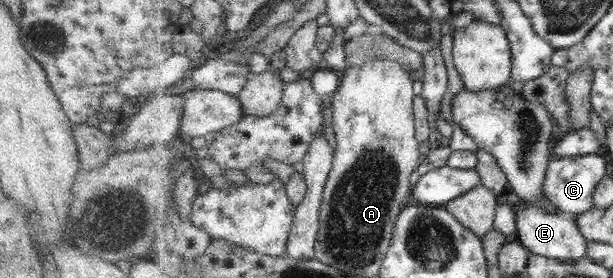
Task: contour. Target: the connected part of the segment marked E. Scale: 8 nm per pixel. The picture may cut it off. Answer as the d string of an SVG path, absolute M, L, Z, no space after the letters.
M525 203L511 206L515 210L516 233L519 242L531 253L561 261L577 261L581 257L588 257L588 239L581 235L581 230L573 216L562 218L558 214L545 211L540 206L527 206Z

